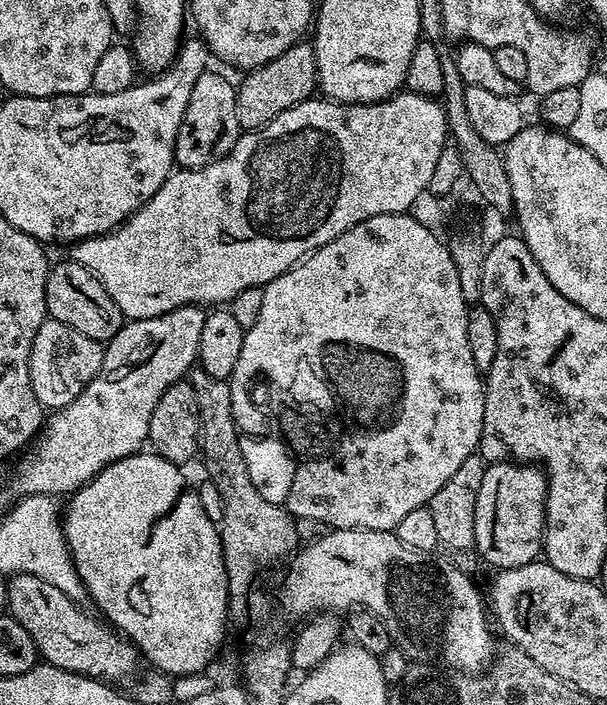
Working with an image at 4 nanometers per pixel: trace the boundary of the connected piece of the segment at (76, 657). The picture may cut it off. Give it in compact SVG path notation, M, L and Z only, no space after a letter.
M18 572L8 576L7 615L13 616L18 626L30 630L30 638L34 638L34 646L43 663L102 680L113 686L119 685L119 680L131 681L137 675L136 667L142 664L136 645L91 611L83 612L80 607L77 601L62 594L58 586L50 586L50 582L34 578L34 574Z

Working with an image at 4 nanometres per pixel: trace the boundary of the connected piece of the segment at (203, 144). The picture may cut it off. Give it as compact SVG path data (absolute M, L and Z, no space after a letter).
M209 70L194 82L194 91L190 94L190 103L186 106L186 114L182 118L182 126L178 126L174 154L176 164L180 168L201 168L210 166L210 162L218 162L238 142L242 129L238 122L238 106L236 105L237 85L231 84L220 72Z

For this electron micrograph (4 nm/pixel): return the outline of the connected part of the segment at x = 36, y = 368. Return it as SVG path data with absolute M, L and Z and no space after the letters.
M46 319L38 326L38 334L34 334L34 346L30 350L30 386L34 386L34 394L45 410L64 408L82 390L86 390L89 382L100 373L105 345L94 338L86 338L86 334L78 334L78 330L70 330L66 322Z

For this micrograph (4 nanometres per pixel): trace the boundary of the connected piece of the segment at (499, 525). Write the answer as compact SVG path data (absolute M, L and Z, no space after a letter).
M492 462L485 467L484 473L482 474L482 486L478 489L478 502L474 504L474 552L477 552L482 559L488 564L493 564L493 569L499 570L502 568L517 568L518 566L526 566L531 564L533 560L537 559L541 555L544 547L544 523L546 522L546 494L548 493L548 478L544 475L543 471L537 465L534 464L517 464L515 462Z

